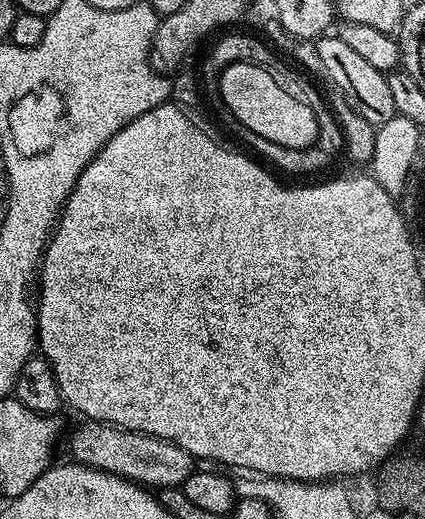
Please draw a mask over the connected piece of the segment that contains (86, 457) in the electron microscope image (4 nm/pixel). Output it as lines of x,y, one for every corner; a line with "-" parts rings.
84,420
81,423
68,438
68,450
72,453
73,463
113,474
156,492
175,486
183,487
185,480
194,472
192,455
170,440
123,430
120,426
109,426
106,422

